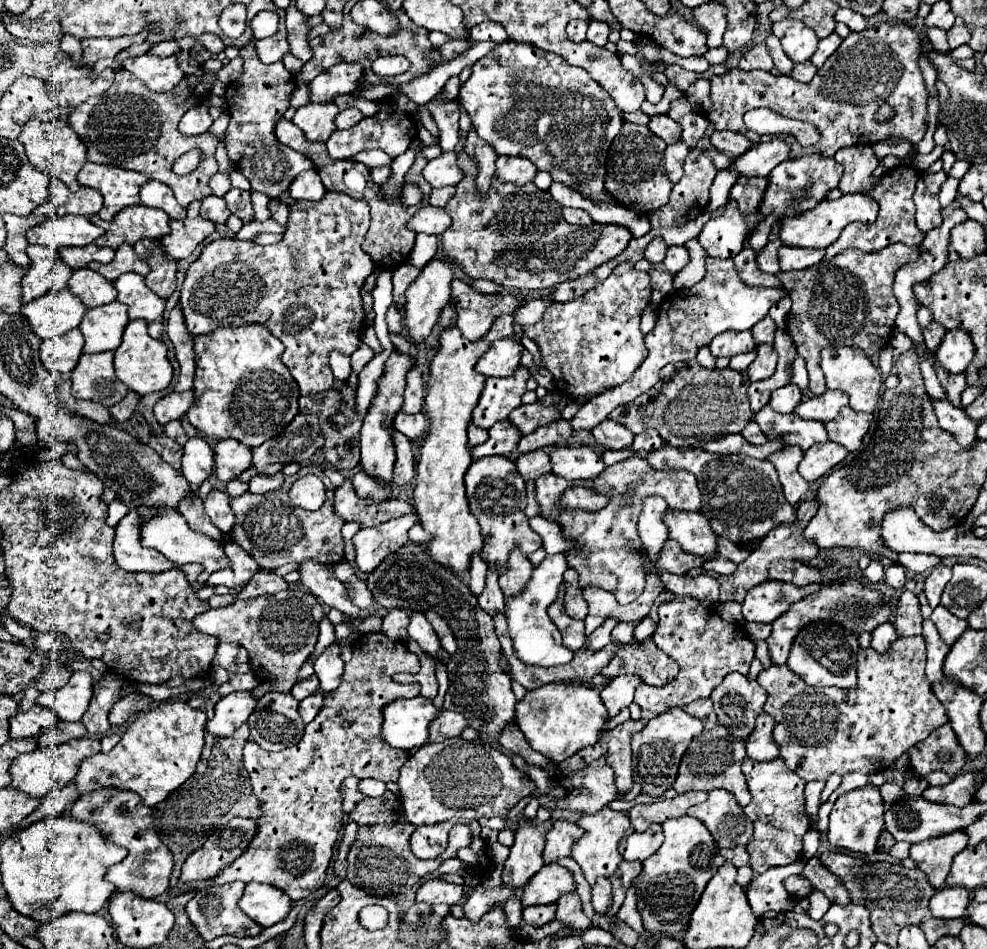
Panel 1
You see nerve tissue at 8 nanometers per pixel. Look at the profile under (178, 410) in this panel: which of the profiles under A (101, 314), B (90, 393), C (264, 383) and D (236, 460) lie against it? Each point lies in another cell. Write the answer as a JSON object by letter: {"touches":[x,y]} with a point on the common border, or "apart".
{"A":"apart","B":"apart","C":{"touches":[191,403]},"D":"apart"}

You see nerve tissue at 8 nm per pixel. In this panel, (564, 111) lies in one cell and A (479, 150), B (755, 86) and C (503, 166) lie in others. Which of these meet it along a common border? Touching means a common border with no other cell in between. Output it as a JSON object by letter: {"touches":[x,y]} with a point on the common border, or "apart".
{"A":{"touches":[485,140]},"B":"apart","C":{"touches":[522,157]}}

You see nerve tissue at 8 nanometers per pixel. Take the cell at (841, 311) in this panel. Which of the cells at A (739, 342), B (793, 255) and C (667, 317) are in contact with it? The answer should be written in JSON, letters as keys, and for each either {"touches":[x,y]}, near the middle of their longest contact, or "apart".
{"A":"apart","B":{"touches":[801,269]},"C":{"touches":[786,289]}}

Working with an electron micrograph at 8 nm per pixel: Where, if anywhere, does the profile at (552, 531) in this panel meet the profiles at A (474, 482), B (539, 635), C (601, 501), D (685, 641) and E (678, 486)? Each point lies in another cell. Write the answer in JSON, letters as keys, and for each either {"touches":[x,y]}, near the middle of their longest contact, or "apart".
{"A":{"touches":[535,532]},"B":{"touches":[556,553]},"C":"apart","D":"apart","E":{"touches":[562,529]}}

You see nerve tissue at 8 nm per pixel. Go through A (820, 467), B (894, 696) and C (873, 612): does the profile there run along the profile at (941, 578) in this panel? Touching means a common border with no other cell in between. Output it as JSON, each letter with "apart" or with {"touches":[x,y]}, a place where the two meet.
{"A":"apart","B":"apart","C":"apart"}

